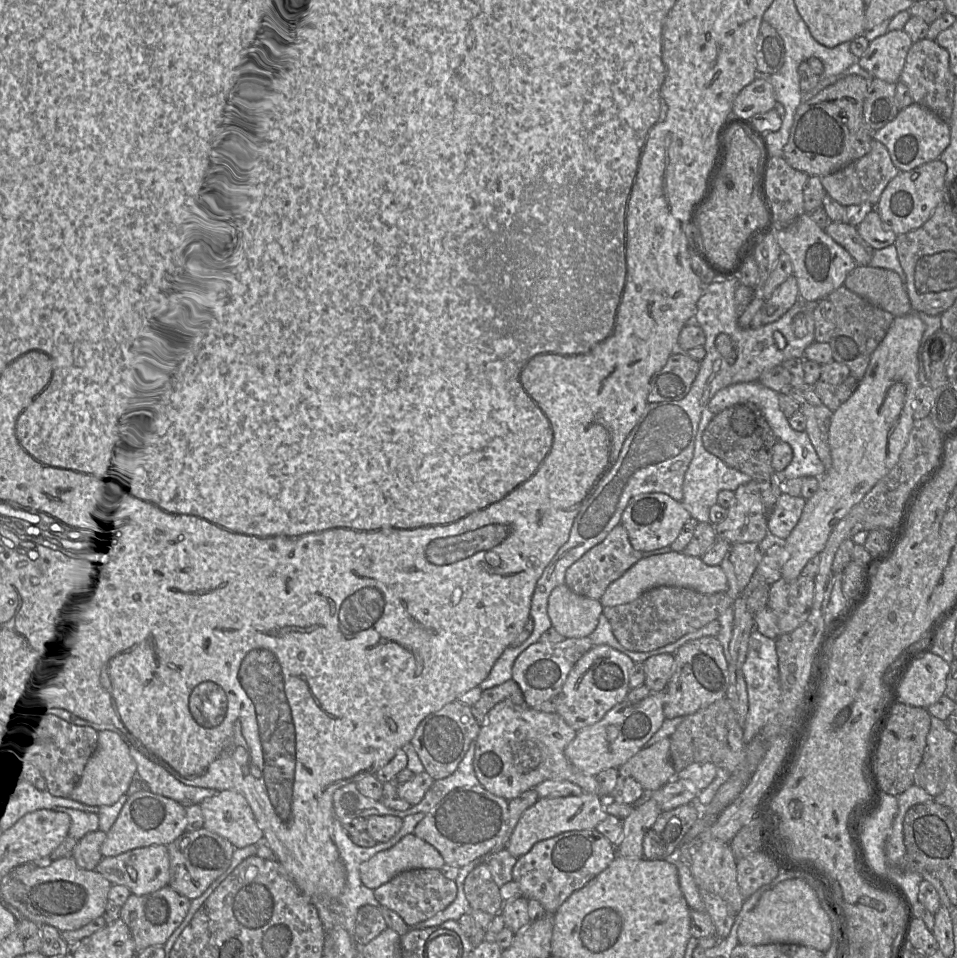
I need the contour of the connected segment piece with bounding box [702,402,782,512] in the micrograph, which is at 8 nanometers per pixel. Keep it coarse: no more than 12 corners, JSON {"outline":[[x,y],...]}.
{"outline":[[750,402],[702,434],[709,453],[757,482],[767,512],[782,494],[777,441]]}

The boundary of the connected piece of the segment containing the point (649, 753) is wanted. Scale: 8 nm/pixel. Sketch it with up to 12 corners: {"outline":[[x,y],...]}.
{"outline":[[670,739],[642,748],[618,768],[645,792],[676,776]]}

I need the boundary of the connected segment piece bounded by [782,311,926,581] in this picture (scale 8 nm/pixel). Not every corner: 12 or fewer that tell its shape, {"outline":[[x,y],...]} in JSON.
{"outline":[[895,317],[833,412],[832,465],[786,539],[797,579],[898,462],[926,326]]}

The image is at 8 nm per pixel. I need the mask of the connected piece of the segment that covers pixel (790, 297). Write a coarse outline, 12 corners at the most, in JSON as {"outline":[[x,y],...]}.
{"outline":[[792,274],[762,306],[763,325],[784,315],[799,298]]}

